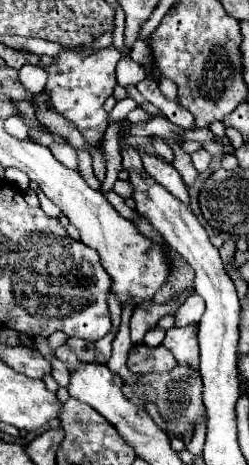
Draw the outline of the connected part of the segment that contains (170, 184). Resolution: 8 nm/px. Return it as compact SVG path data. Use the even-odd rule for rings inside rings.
M140 152L140 156L142 156L142 162L144 162L144 170L146 170L156 182L160 182L172 196L180 198L180 202L184 202L184 204L190 206L188 188L184 186L184 180L182 180L182 176L178 174L178 170L176 170L172 164L168 164L168 162L164 162L162 158L158 158L158 156L144 154L144 152Z

